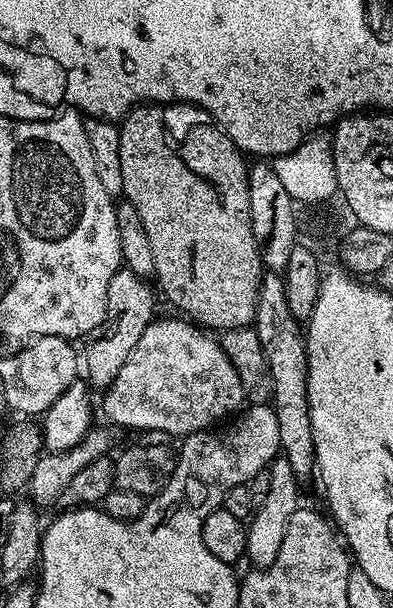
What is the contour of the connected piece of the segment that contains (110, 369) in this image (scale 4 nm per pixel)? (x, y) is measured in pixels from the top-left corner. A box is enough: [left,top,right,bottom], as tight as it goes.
[83,266,154,390]

